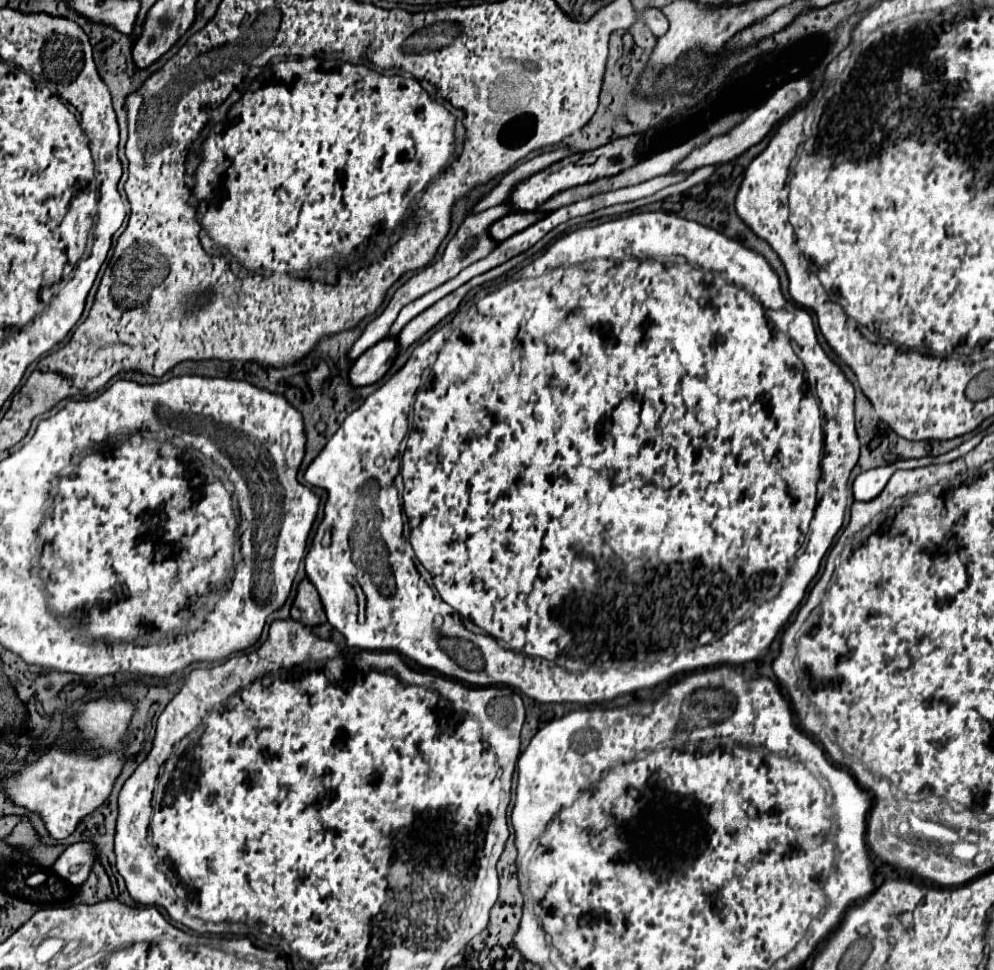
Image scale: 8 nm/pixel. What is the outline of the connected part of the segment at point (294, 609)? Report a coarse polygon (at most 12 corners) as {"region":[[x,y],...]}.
{"region":[[307,578],[297,586],[291,618],[305,626],[327,620],[319,594]]}

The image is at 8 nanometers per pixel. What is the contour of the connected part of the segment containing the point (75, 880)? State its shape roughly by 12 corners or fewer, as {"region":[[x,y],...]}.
{"region":[[91,844],[67,846],[51,870],[73,886],[87,880],[93,866]]}

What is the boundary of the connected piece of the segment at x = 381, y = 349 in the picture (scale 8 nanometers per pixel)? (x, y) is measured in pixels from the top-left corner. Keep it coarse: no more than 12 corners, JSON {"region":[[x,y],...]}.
{"region":[[393,338],[363,352],[349,370],[349,384],[375,384],[391,368]]}

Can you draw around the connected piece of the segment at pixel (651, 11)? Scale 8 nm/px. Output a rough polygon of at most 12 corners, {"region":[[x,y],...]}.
{"region":[[657,8],[643,12],[643,22],[655,36],[669,28],[667,18]]}

